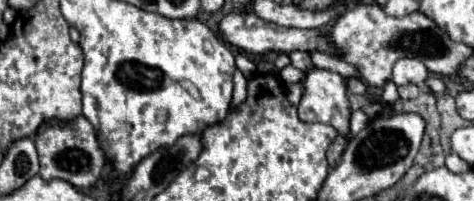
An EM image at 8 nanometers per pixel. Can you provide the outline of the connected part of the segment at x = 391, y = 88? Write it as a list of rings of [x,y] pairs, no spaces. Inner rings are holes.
[[[388,81],[386,85],[384,85],[384,89],[382,89],[382,95],[380,95],[380,101],[384,103],[384,105],[394,105],[396,101],[398,101],[400,97],[398,97],[398,91],[396,91],[396,85],[392,83],[392,81]]]

